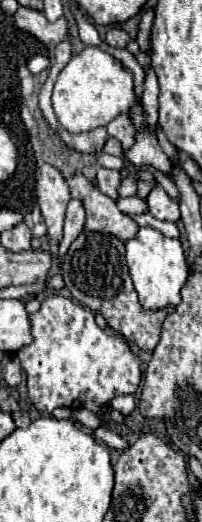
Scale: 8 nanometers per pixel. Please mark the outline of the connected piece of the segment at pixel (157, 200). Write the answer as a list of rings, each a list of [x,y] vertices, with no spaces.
[[[154,185],[150,189],[150,195],[148,195],[146,203],[148,203],[148,213],[154,215],[156,219],[174,221],[174,223],[180,221],[180,207],[178,207],[178,203],[174,199],[170,199],[160,185]]]

